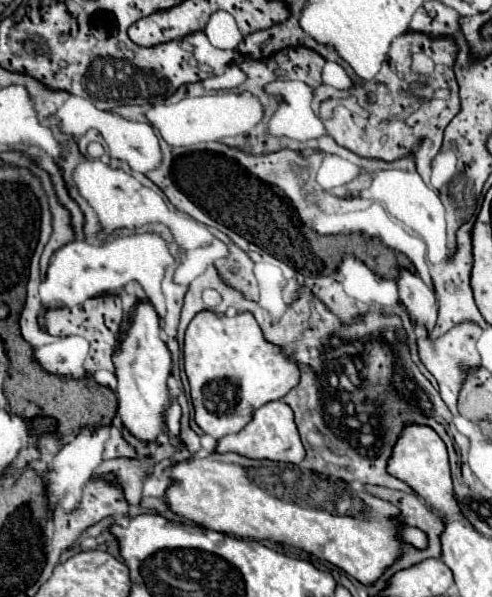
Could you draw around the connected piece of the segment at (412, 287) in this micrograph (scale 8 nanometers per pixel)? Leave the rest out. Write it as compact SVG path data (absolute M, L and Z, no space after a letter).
M401 269L397 277L399 301L407 307L415 323L423 323L429 331L437 321L437 299L435 291L413 271Z

